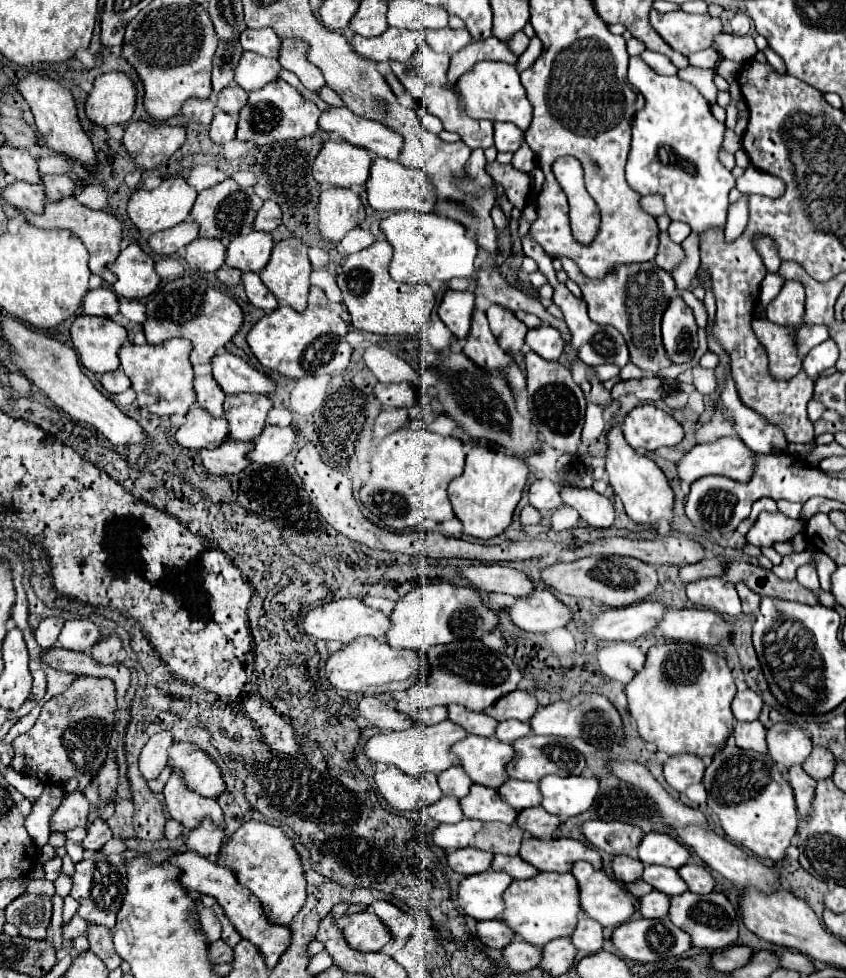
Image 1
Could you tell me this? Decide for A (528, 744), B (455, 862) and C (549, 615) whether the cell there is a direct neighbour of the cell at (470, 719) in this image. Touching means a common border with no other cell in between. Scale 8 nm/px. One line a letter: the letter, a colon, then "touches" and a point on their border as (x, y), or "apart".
A: apart
B: apart
C: apart

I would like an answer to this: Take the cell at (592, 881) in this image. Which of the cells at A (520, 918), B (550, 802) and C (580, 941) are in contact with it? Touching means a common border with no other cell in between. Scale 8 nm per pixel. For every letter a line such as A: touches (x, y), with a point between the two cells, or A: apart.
A: touches (578, 890)
B: apart
C: touches (594, 919)

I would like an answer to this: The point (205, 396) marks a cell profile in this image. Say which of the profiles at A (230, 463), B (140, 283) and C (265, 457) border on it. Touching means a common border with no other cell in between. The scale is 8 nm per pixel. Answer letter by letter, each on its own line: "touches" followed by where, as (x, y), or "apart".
A: apart
B: apart
C: apart

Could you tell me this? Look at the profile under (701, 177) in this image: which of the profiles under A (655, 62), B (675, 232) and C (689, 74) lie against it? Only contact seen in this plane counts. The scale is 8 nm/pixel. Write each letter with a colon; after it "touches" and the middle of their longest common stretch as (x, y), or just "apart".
A: touches (655, 70)
B: touches (684, 222)
C: touches (695, 87)

